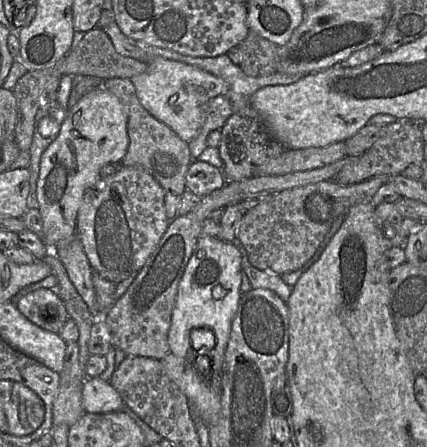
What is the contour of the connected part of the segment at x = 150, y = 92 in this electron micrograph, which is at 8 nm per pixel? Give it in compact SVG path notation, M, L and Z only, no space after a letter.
M156 57L146 64L148 68L144 73L130 78L140 103L152 116L171 128L184 142L189 143L204 123L208 102L218 95L226 95L229 90L228 84L207 71L179 61Z

